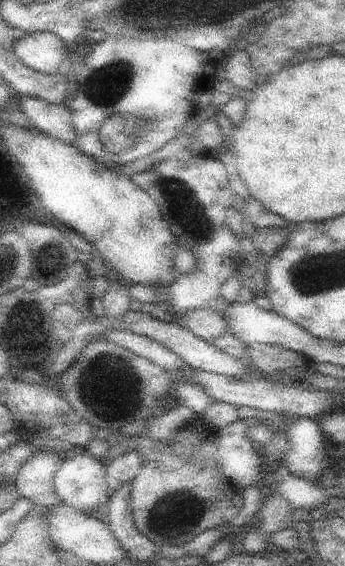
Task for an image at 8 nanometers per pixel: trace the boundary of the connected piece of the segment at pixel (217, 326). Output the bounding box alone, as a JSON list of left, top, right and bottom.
[180,308,228,343]

